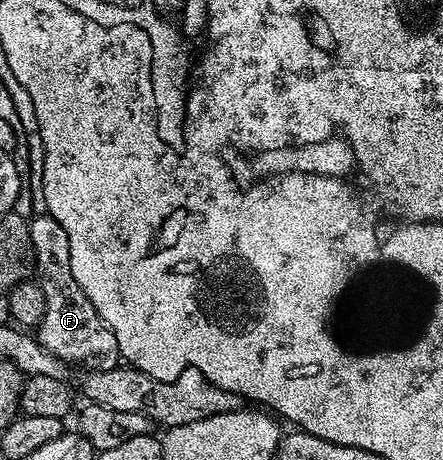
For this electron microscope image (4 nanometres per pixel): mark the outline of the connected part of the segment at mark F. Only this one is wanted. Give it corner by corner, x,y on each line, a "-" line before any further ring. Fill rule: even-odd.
41,213
36,220
33,218
28,228
34,249
34,271
46,297
46,313
38,328
40,344
61,364
96,367
92,369
97,372
113,371
122,359
118,341
106,321
102,321
98,309
94,309
90,297
82,293
82,285
74,281
70,265
70,241
66,229
62,229
62,225
58,225
58,221
54,221
47,213

